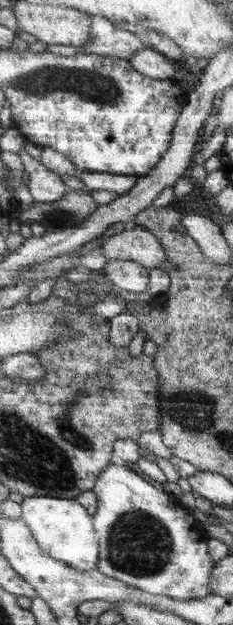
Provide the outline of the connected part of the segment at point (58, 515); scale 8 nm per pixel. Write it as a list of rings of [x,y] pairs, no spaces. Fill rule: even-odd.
[[[25,497],[21,503],[22,519],[30,527],[43,552],[81,570],[96,570],[101,546],[94,517],[78,499],[58,497]]]

